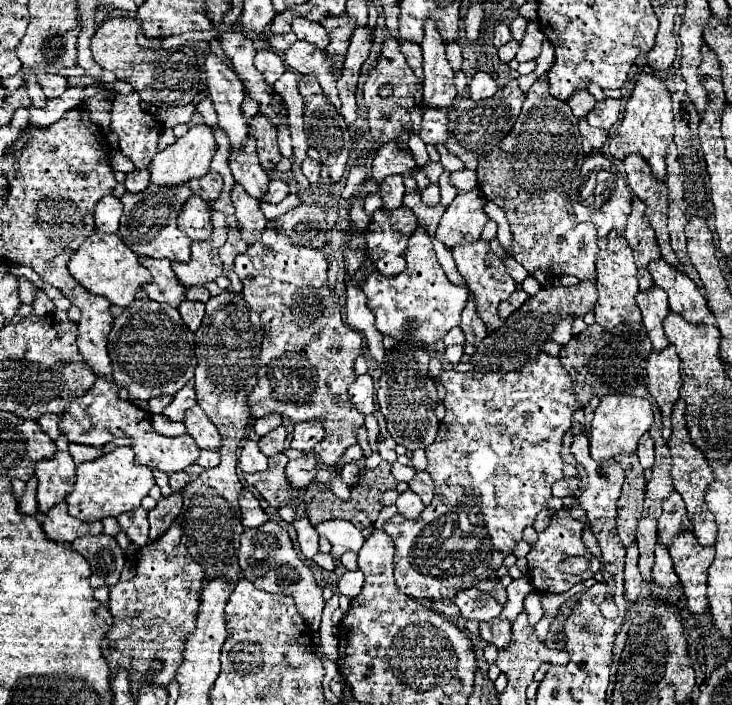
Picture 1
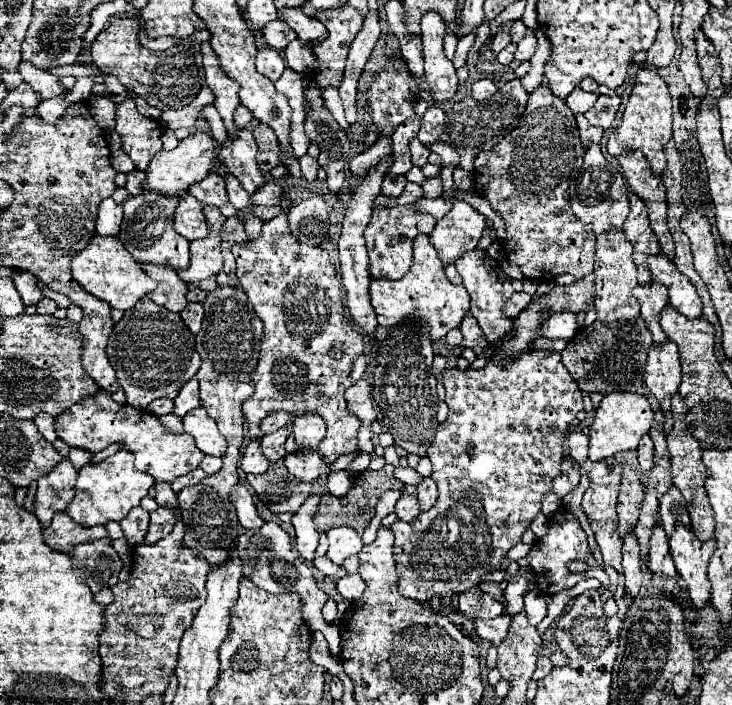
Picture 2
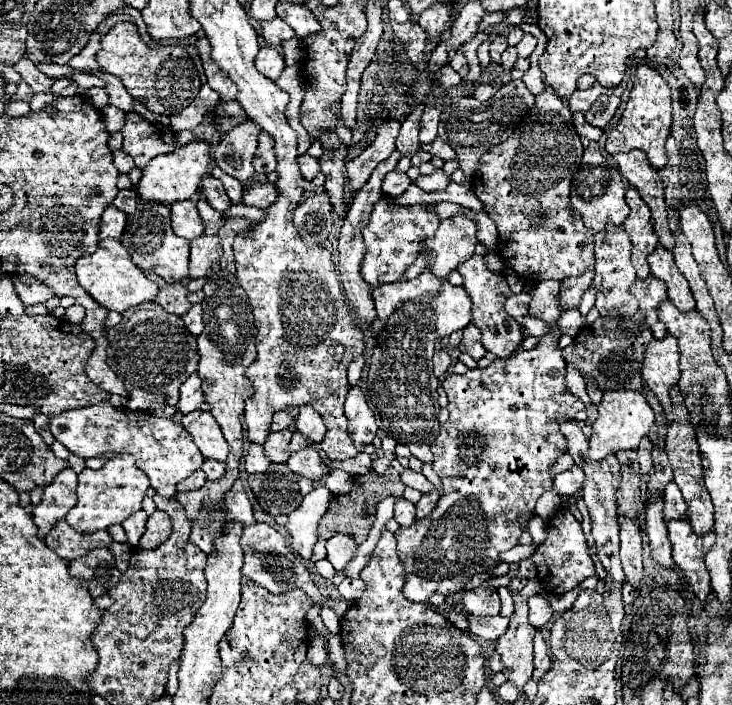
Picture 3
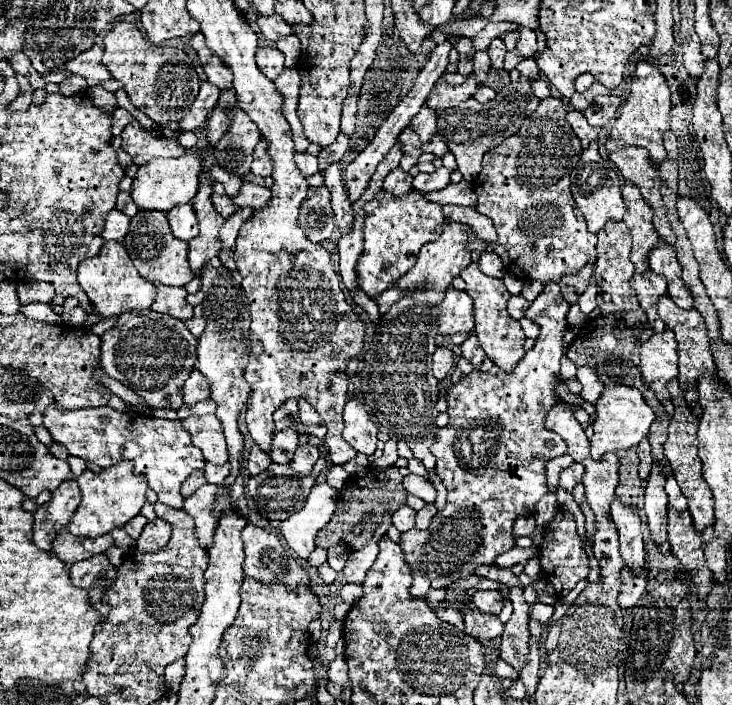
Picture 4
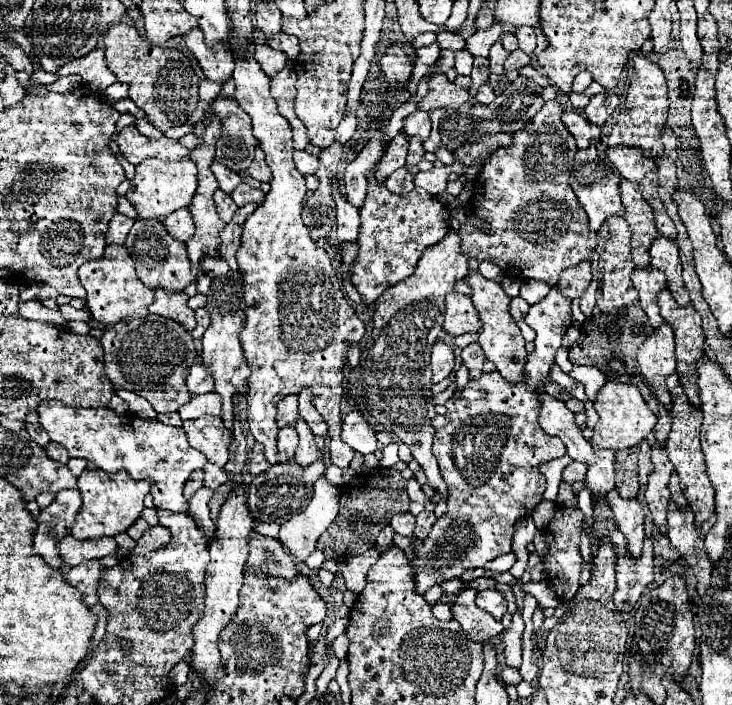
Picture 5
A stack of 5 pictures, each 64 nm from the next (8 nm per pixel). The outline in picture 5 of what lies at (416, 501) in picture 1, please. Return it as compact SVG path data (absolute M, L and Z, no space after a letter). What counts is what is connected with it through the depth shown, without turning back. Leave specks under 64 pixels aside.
M406 512L406 514L396 514L394 518L392 518L392 522L390 522L390 526L392 526L392 530L396 532L396 534L400 534L400 536L412 536L414 534L414 516L410 514L410 512Z

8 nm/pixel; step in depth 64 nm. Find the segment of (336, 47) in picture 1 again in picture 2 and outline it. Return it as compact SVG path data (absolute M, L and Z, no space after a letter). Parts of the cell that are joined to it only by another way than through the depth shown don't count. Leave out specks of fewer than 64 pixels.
M344 4L338 10L320 10L316 14L316 18L326 26L328 36L324 40L316 40L316 42L310 44L312 46L312 52L318 58L318 66L316 66L316 72L314 74L308 74L308 78L316 82L316 88L320 88L320 92L324 92L324 88L328 88L328 86L338 88L342 84L342 74L344 74L346 58L348 58L348 48L350 48L352 40L356 38L356 34L360 32L362 22L364 22L364 16L356 8Z

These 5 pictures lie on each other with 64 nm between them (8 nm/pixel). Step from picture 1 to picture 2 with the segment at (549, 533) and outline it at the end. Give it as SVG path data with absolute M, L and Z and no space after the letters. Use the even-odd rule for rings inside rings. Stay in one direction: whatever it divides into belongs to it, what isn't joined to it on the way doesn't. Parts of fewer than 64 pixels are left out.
M560 508L556 514L550 516L550 526L548 526L548 534L544 538L540 538L530 554L526 556L530 566L534 568L534 574L536 574L536 586L540 592L544 594L558 594L560 590L566 590L566 588L572 588L576 586L580 580L584 578L598 578L602 582L602 586L608 586L608 580L604 580L604 570L598 566L598 562L594 560L590 548L588 548L588 542L586 542L586 534L584 530L580 528L578 520L574 518L574 514L566 508ZM572 560L580 560L580 562L586 562L588 564L588 570L584 574L578 574L578 572L570 572L568 570L568 562Z

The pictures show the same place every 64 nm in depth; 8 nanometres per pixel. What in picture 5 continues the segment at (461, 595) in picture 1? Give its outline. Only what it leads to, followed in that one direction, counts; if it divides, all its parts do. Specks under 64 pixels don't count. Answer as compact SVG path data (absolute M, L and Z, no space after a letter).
M498 590L478 592L476 604L478 604L478 608L486 610L488 614L492 614L496 620L502 620L502 616L506 614L506 598L504 598L504 594L498 592Z

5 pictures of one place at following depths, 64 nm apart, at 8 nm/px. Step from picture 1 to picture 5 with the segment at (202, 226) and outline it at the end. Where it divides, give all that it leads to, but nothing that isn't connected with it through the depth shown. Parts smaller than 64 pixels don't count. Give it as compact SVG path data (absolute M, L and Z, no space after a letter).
M186 208L162 218L162 224L168 230L168 234L178 242L188 242L194 234L194 222L192 222L190 212Z

